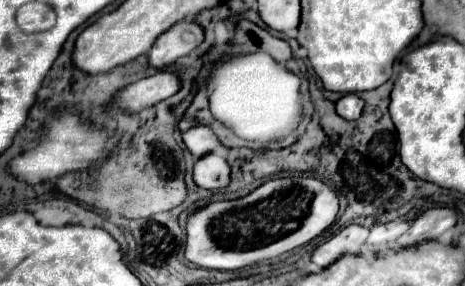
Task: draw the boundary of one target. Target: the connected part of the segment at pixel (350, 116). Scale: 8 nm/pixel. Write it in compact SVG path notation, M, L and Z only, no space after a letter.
M347 94L335 104L335 108L337 108L339 116L343 116L347 120L357 120L363 110L363 100L357 94Z

